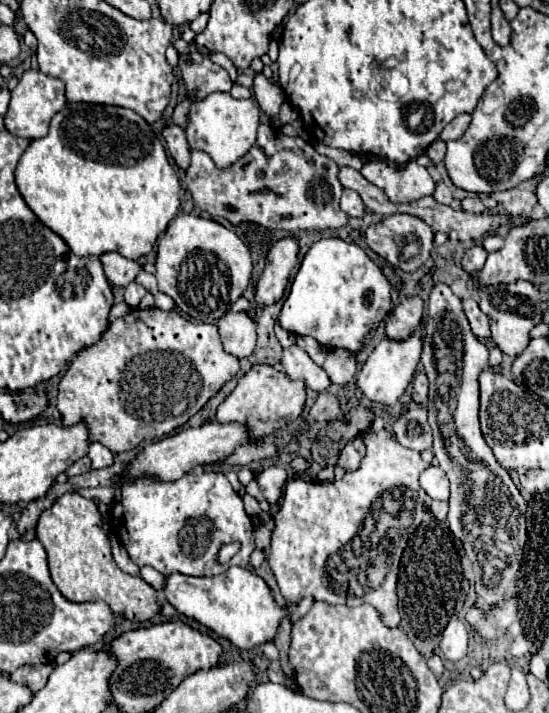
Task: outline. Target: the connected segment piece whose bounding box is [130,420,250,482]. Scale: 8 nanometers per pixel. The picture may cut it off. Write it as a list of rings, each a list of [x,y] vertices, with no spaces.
[[[206,422],[198,428],[188,428],[188,430],[180,430],[172,436],[164,436],[162,440],[148,444],[132,462],[130,462],[130,476],[138,478],[142,474],[146,476],[154,476],[160,480],[176,480],[178,476],[184,476],[186,472],[190,472],[196,466],[204,466],[204,464],[214,464],[220,462],[224,458],[228,458],[230,454],[234,454],[236,448],[244,446],[250,442],[250,434],[248,428],[240,422],[230,422],[230,424],[222,424],[222,422]]]

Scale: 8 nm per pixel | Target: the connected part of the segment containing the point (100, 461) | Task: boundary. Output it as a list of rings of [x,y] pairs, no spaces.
[[[100,442],[90,444],[88,456],[92,460],[92,468],[106,468],[106,466],[110,466],[114,462],[114,454]]]

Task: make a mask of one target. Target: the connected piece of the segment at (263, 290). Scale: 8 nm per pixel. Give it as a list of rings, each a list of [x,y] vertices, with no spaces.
[[[292,236],[278,240],[270,248],[266,256],[266,268],[256,284],[256,300],[260,304],[268,306],[282,298],[296,260],[298,260],[298,242]]]

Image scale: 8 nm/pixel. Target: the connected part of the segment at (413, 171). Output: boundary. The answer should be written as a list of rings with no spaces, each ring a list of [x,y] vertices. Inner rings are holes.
[[[366,162],[360,174],[378,186],[390,202],[394,204],[412,204],[424,196],[434,194],[434,180],[424,166],[410,162],[402,168],[390,166],[388,162]]]

